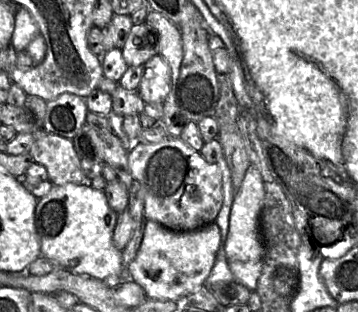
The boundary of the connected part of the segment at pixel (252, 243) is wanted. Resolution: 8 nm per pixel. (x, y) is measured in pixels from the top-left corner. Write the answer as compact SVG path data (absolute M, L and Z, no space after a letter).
M250 164L234 197L225 242L227 263L235 281L250 291L255 291L262 270L264 246L260 232L260 212L264 197L265 189L261 174L254 165Z

